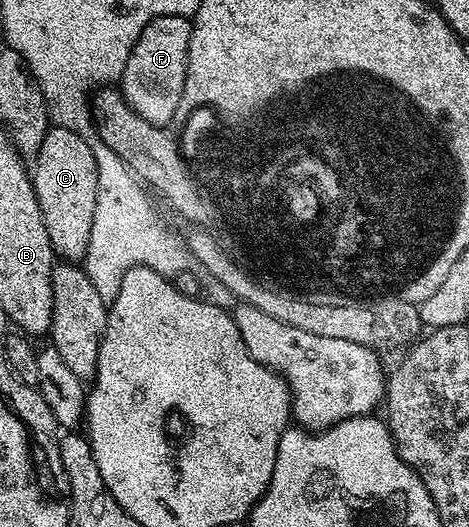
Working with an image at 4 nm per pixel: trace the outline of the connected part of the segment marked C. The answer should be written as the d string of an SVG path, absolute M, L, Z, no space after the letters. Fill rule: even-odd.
M54 125L43 136L43 144L31 166L31 177L54 255L67 262L80 263L91 240L91 220L99 188L95 156L88 141L76 130Z

